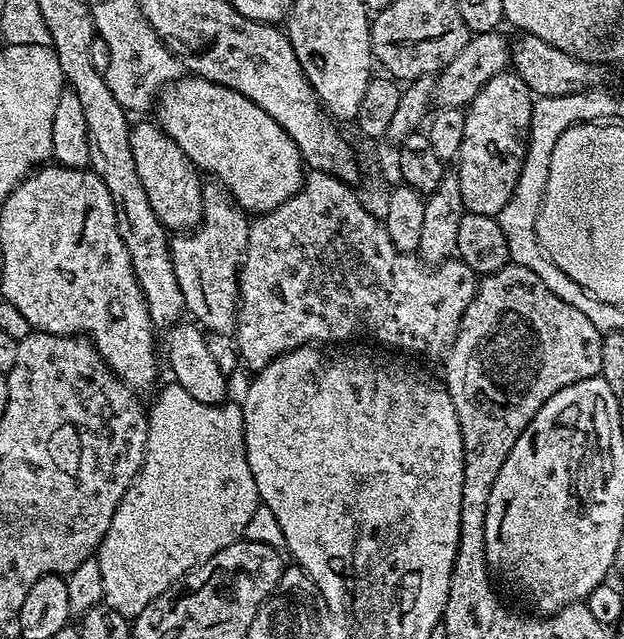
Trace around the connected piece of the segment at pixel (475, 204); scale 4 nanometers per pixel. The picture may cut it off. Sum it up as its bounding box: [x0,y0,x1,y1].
[458,69,534,217]

